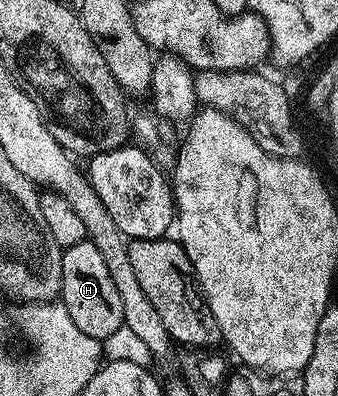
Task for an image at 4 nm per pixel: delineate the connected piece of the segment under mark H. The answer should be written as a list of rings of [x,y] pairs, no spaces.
[[[84,240],[81,244],[73,244],[64,249],[59,292],[63,307],[69,316],[73,316],[73,324],[77,324],[85,336],[104,340],[124,326],[121,296],[113,284],[113,276],[109,276],[109,268],[105,268],[101,252],[97,252],[97,244]]]

